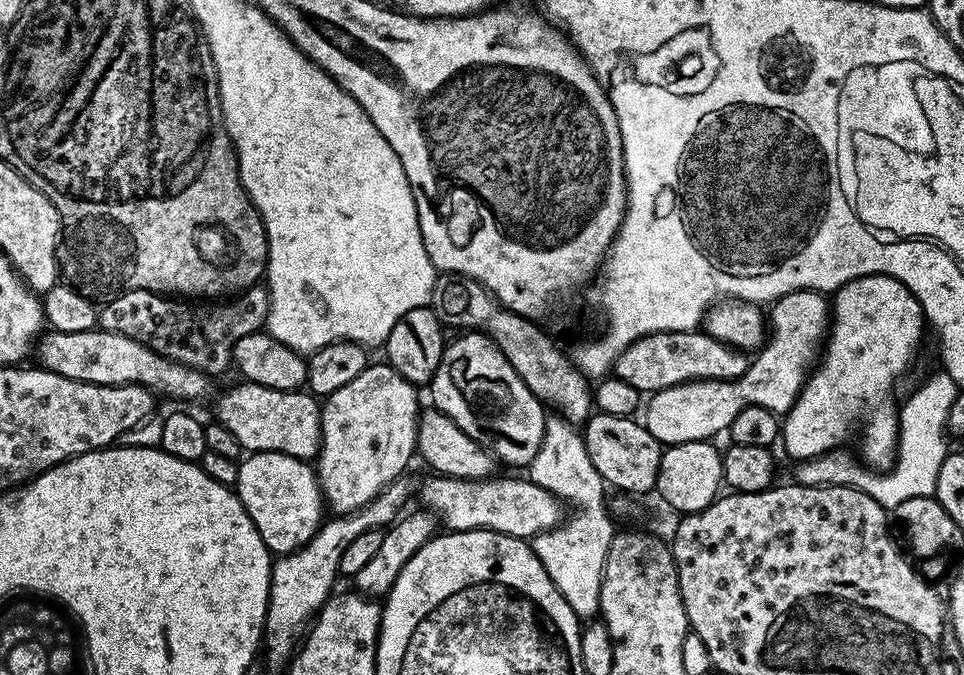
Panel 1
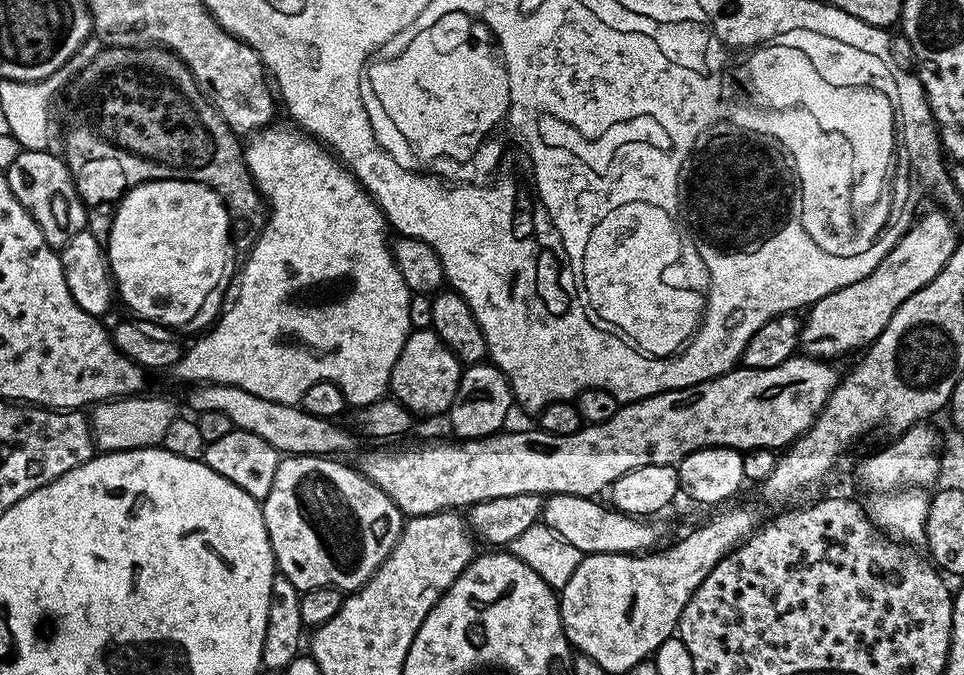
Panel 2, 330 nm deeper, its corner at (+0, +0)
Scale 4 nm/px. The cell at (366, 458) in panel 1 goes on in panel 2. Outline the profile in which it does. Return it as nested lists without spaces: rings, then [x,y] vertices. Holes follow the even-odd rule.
[[[413,330],[408,333],[406,342],[398,354],[398,362],[394,362],[390,392],[408,411],[420,416],[436,416],[447,413],[456,401],[456,392],[460,388],[462,365],[458,357],[452,353],[431,330]]]

